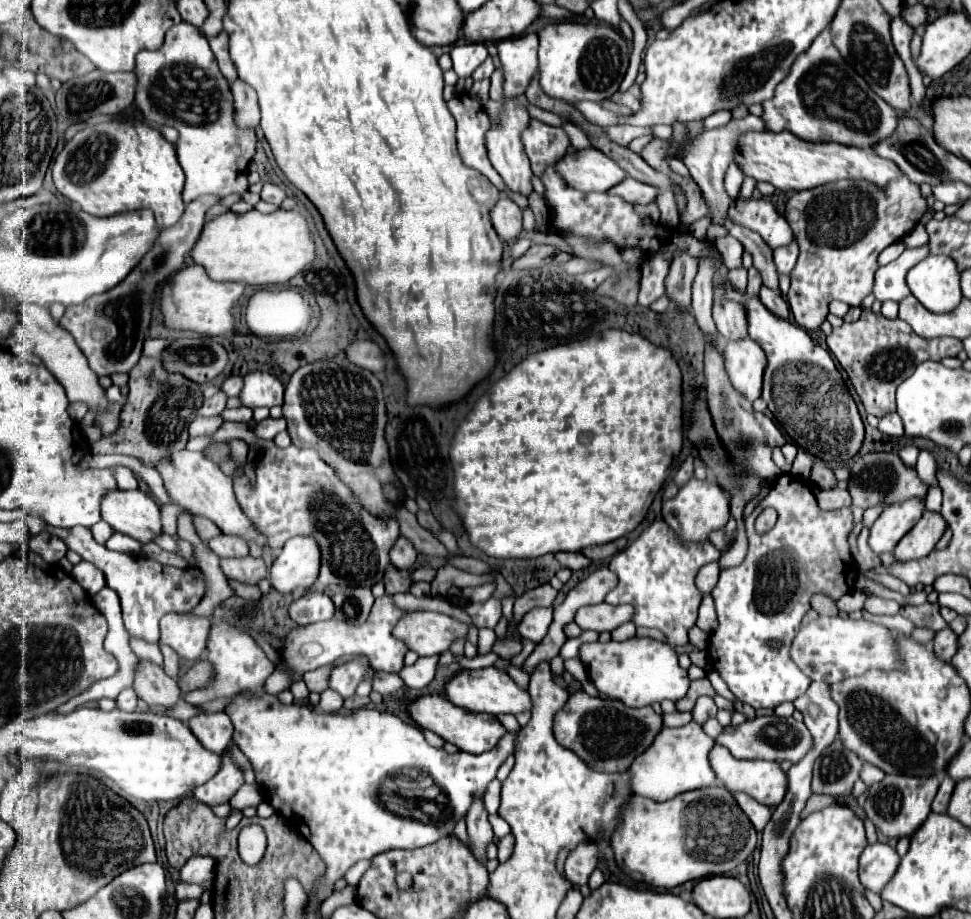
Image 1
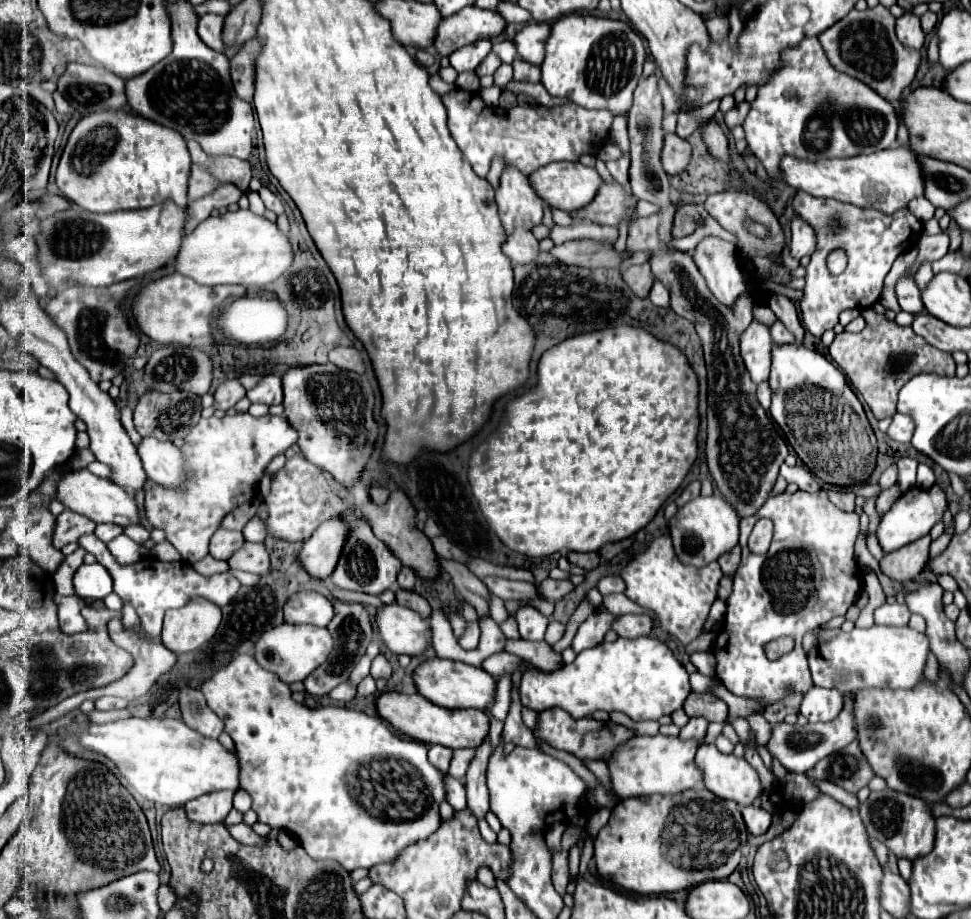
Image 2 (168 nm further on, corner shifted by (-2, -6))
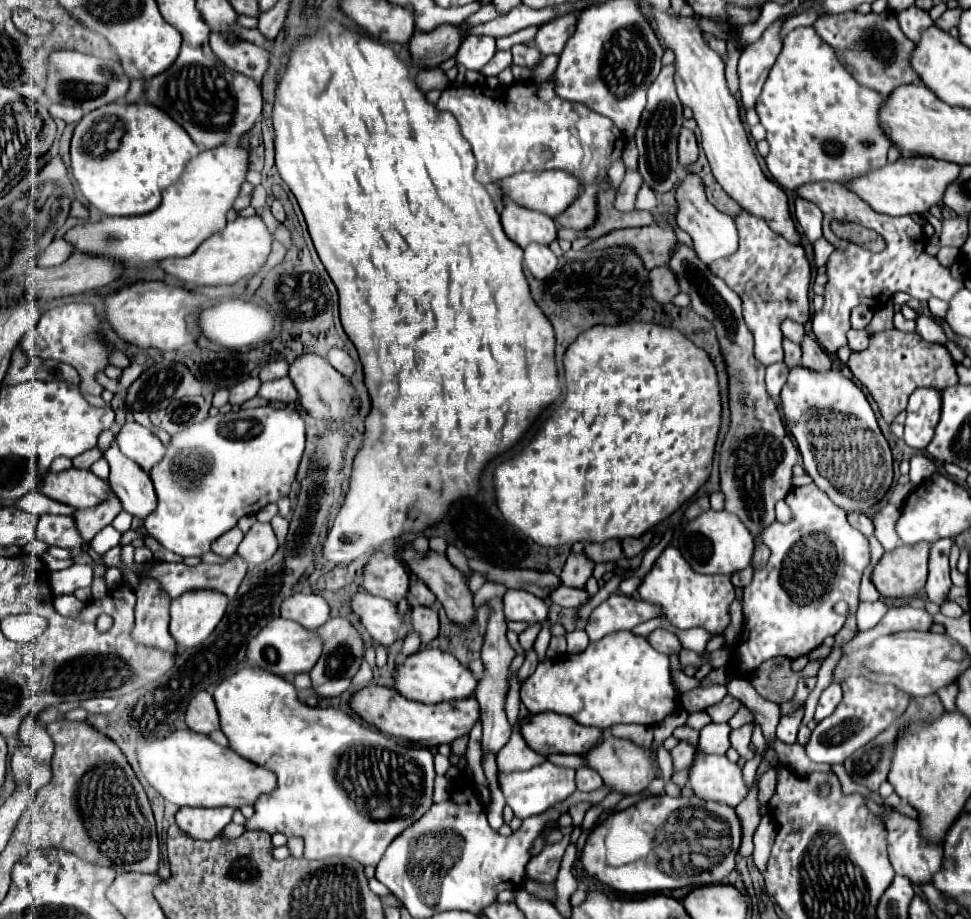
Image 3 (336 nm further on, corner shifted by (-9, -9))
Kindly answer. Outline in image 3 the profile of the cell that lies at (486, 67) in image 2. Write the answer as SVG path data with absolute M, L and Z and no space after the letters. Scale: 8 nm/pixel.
M497 51L495 57L481 69L481 73L485 77L489 75L499 75L503 69L507 69L511 65L511 51Z

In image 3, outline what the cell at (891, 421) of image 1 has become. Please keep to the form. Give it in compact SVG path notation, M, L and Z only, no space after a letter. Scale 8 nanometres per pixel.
M931 387L915 389L907 405L907 421L903 435L905 443L915 449L925 449L933 439L939 415L941 415L939 391Z

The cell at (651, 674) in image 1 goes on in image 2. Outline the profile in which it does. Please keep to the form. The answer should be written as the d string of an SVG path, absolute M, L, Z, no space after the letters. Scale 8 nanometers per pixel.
M618 638L614 642L602 642L582 650L574 662L554 672L526 670L520 684L520 698L526 708L542 712L558 706L574 718L604 710L608 714L624 712L632 720L658 720L682 708L688 694L688 672L674 658L672 650L656 638Z

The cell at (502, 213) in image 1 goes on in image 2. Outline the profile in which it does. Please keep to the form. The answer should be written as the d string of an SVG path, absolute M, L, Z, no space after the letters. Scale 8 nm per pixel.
M516 230L514 234L508 236L506 244L502 246L504 254L514 262L514 264L530 264L538 258L538 240L530 230Z

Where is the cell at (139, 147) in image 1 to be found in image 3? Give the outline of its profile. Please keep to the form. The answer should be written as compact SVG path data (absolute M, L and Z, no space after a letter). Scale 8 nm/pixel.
M135 103L135 105L103 105L87 113L75 127L71 139L71 171L79 185L79 191L103 215L143 215L159 207L161 193L169 185L177 185L189 159L199 155L199 147L193 139L167 117L161 109Z

